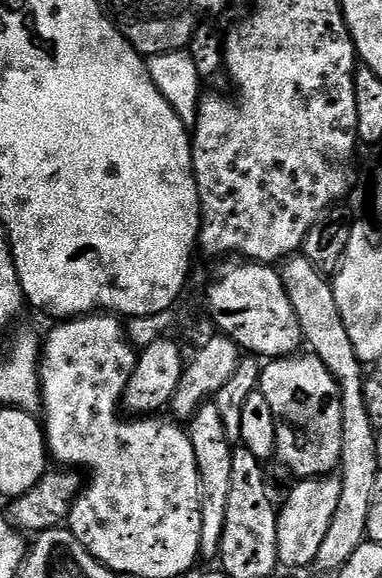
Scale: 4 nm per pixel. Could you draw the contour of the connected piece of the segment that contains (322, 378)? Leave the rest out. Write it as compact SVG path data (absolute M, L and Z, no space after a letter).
M300 352L290 358L268 361L259 377L258 393L269 400L269 408L275 417L275 454L296 475L296 479L331 476L340 469L341 460L341 396L339 381L321 364L317 355Z

